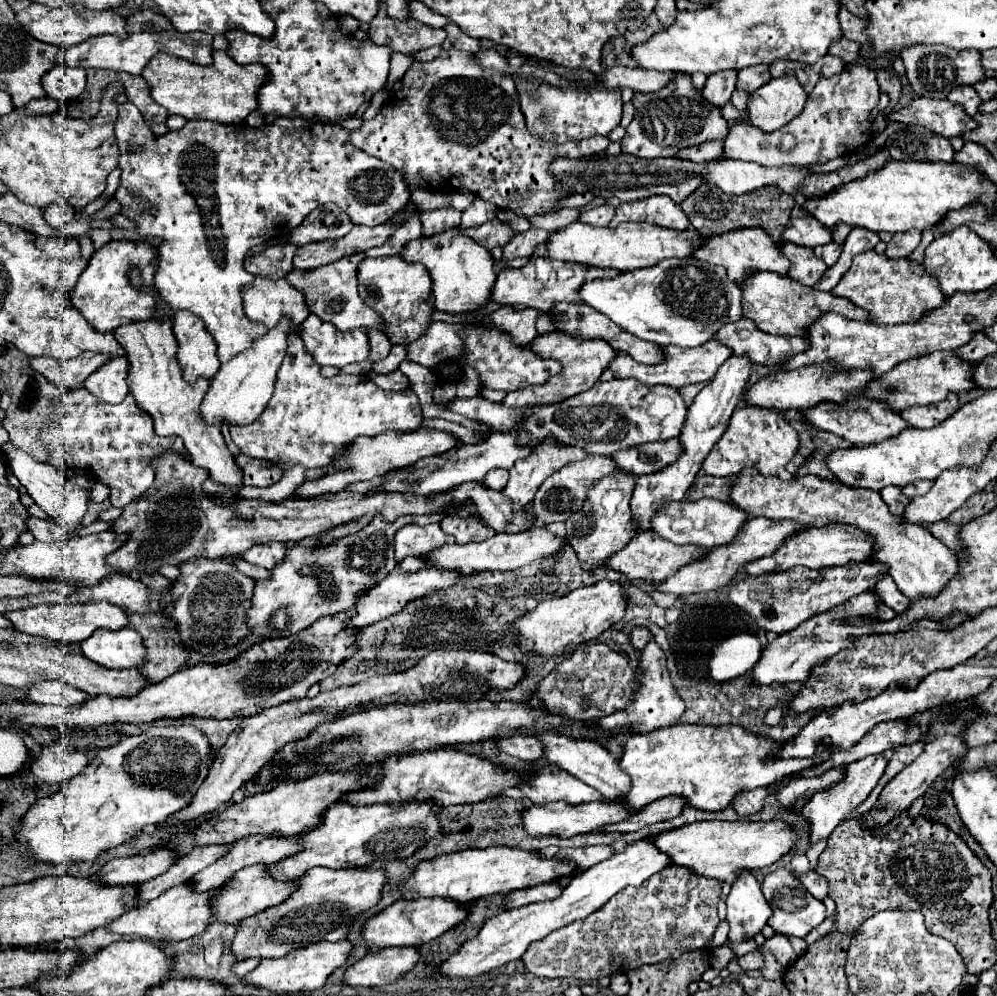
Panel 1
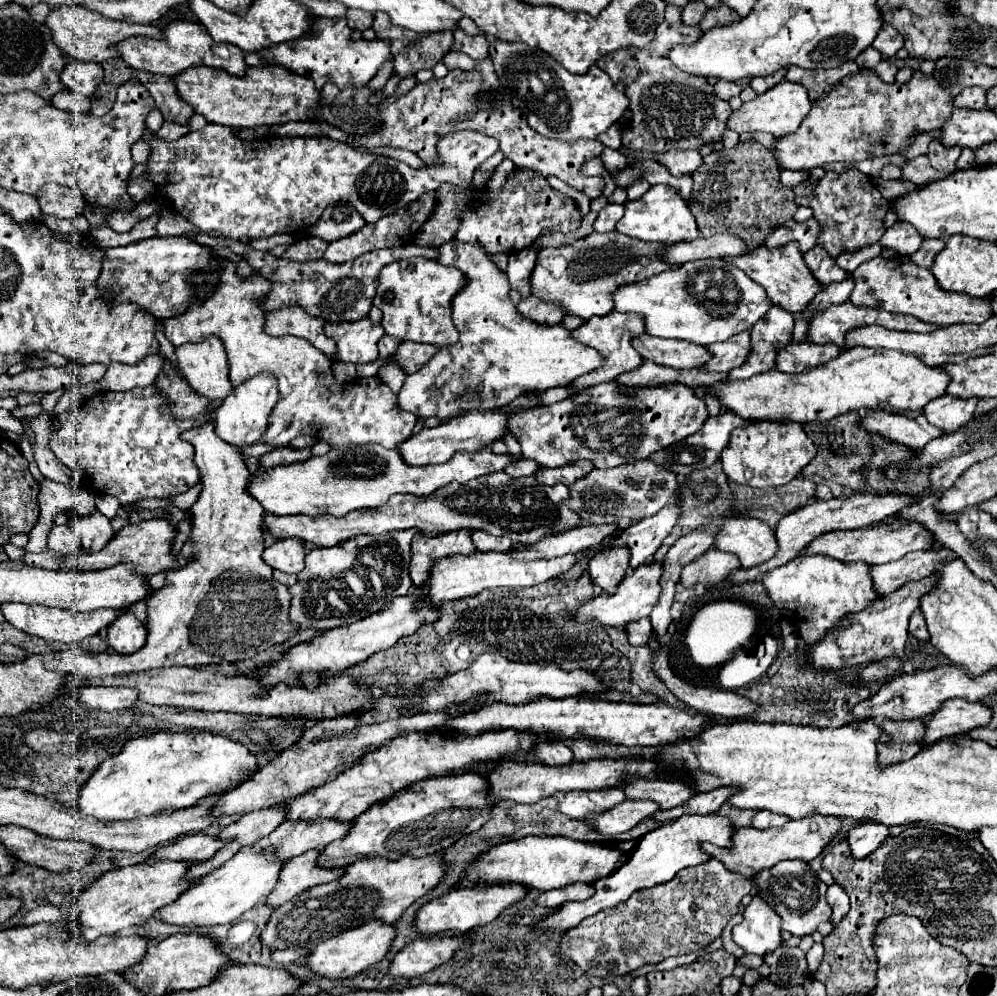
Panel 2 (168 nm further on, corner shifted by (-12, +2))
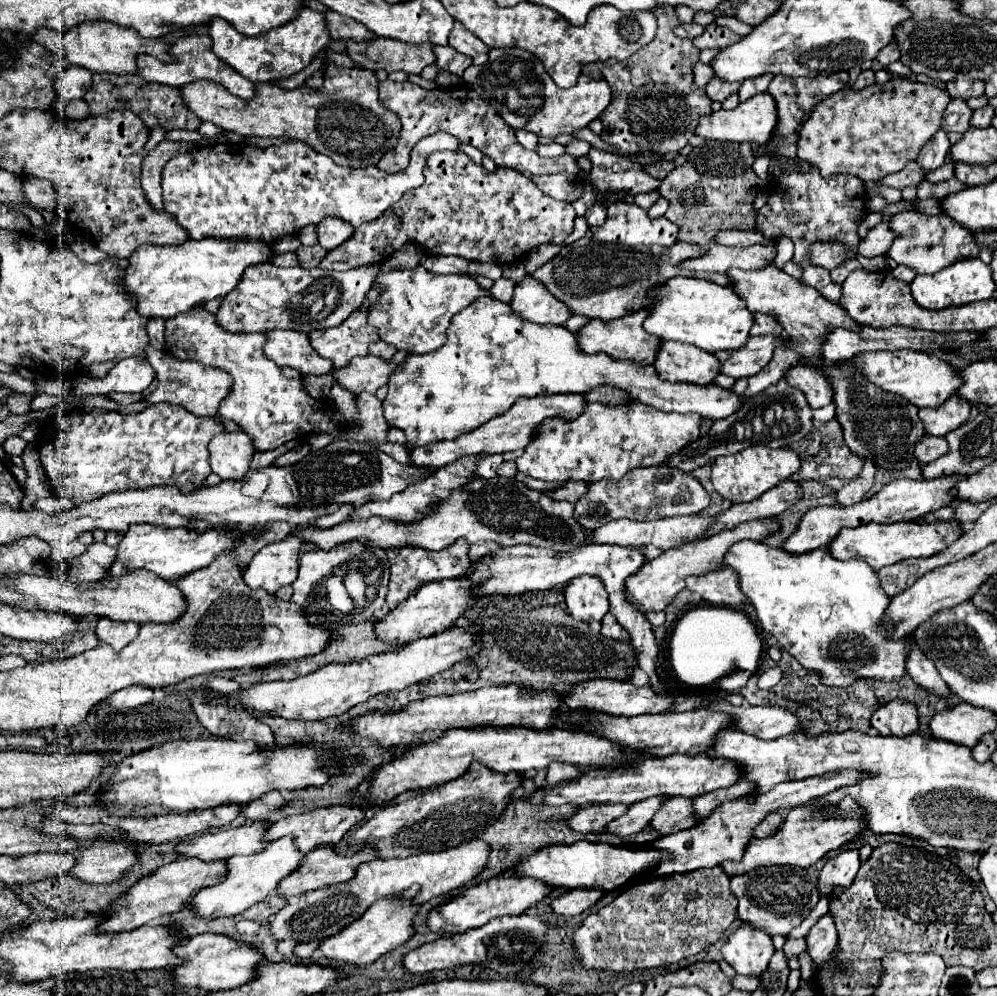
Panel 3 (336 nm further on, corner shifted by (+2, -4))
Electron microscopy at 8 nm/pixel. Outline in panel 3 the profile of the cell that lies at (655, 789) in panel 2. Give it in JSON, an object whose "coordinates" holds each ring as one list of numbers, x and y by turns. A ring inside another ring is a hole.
{"coordinates":[[664,797,662,801,662,811,654,815,650,827,656,829,660,835,676,833,688,827,694,827,698,819,694,817,692,809,692,799,682,799,682,797]]}

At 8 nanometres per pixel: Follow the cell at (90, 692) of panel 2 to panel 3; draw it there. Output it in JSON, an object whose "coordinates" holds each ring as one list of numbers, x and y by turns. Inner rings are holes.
{"coordinates":[[126,687,122,691,116,691,114,695,110,695,106,701,110,707,114,709,132,709,132,707,140,707,144,703,148,703,152,699,152,689,150,687]]}

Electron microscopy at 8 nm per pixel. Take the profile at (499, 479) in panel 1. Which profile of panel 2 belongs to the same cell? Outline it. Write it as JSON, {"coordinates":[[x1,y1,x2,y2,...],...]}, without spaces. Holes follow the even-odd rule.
{"coordinates":[[520,457,520,459,512,461,512,463,508,463,508,465,504,467,504,471,506,471,508,475,512,475,512,477,522,477,522,475,534,475,534,473,538,471,538,465,536,465,536,461,532,461,532,459]]}

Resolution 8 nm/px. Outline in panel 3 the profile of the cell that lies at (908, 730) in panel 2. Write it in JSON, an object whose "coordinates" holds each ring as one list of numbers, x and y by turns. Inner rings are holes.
{"coordinates":[[894,699,878,707,872,715,872,727,880,735,906,737,918,731,918,713,914,703,906,699]]}

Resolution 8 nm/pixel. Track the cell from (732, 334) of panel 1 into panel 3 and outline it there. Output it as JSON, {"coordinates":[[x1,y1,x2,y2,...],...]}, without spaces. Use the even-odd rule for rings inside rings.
{"coordinates":[[798,363,784,373,784,379,790,387,800,389,806,395,808,405,812,409,824,407,832,401,830,381,820,367,814,367,808,363]]}

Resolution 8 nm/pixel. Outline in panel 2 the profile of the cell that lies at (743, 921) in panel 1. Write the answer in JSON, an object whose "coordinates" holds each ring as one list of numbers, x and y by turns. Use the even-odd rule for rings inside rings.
{"coordinates":[[752,897,752,903,744,911,744,921,736,925,734,943,740,945,746,955,774,953,780,943,780,915,760,897]]}

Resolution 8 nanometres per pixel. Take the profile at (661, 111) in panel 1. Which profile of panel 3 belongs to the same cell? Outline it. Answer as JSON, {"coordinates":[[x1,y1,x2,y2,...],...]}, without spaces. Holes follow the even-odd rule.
{"coordinates":[[672,7,654,9,658,31,652,43,642,47,638,55,618,61,598,61,582,67,584,75,592,79,604,79,612,89,612,101,602,113,604,131,600,133,602,141,618,149,622,155,634,153,678,153,688,145,688,139,698,127,698,119,710,113,712,101,706,97,706,91,694,85,692,67,698,61,700,51,692,45,690,39,674,35,674,27,680,23]]}

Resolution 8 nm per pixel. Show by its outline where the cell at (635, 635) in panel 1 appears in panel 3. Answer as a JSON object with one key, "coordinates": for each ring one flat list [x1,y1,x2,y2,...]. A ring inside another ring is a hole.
{"coordinates":[[606,613,602,619,602,635,608,639,618,639,618,641,628,641,626,629,614,619,614,615]]}

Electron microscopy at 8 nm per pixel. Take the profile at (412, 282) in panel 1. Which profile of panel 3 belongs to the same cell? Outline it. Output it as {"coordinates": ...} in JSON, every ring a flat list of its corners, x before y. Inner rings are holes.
{"coordinates":[[420,265,414,269,382,271,368,293,368,323,378,329,382,341,410,355,422,355,442,347,452,315,482,295,490,295,490,291,480,289,470,275,438,275]]}

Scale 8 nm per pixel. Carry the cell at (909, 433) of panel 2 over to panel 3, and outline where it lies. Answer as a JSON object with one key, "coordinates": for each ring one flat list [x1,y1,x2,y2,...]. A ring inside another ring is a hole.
{"coordinates":[[924,435,916,445,914,445,914,457,918,459,920,465,926,465,930,461,936,461,940,455,948,453,948,445,944,437,932,437]]}

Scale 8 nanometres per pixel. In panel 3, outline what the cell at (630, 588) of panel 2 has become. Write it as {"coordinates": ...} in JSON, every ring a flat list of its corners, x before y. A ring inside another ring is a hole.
{"coordinates":[[770,519,748,521,748,523,740,523,732,531,720,531,718,535,712,535,708,539,698,539,692,543,684,543,678,549,668,549,654,561,646,561,644,567,640,567,634,575,630,575,630,579,626,579,626,599,630,599,630,603,634,603,638,611,646,611,646,613,662,611,674,599,674,595,684,589,684,579,688,575,702,575,702,573,714,571,722,563,722,557,732,543,742,541,742,539,762,541,766,535,770,535,776,529,778,525]]}

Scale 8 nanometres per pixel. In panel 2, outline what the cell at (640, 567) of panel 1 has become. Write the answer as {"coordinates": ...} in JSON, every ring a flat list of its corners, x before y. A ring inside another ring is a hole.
{"coordinates":[[708,549,702,557,694,559,682,569,680,583,686,589,692,589,694,585,720,585,728,575,740,567,740,561,732,553,724,553,720,549]]}

